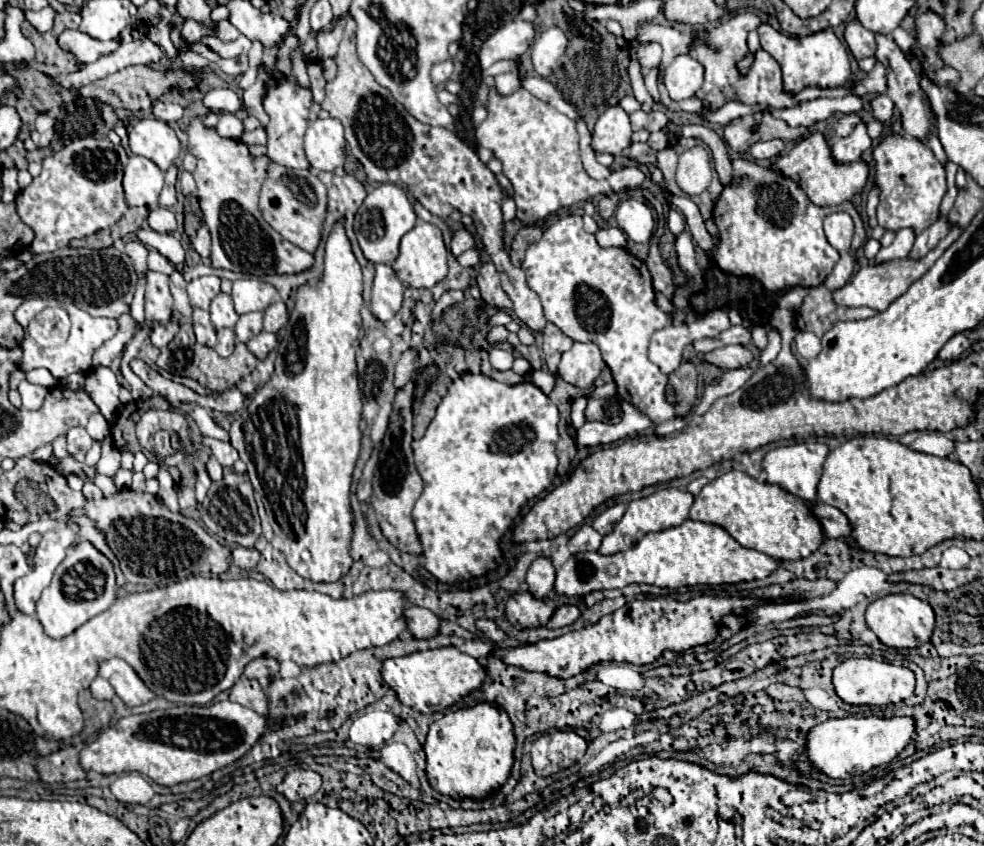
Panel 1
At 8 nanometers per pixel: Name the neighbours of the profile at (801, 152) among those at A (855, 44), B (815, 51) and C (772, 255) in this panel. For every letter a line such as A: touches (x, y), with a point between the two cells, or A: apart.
A: apart
B: apart
C: touches (805, 192)

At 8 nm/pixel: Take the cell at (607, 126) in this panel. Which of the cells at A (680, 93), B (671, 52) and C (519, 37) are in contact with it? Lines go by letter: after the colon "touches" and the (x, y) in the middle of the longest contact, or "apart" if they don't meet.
A: apart
B: apart
C: apart

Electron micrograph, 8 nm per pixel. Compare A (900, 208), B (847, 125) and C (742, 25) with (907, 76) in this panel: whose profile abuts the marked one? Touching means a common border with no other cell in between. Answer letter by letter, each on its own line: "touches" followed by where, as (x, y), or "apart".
A: touches (914, 137)
B: apart
C: touches (886, 73)

